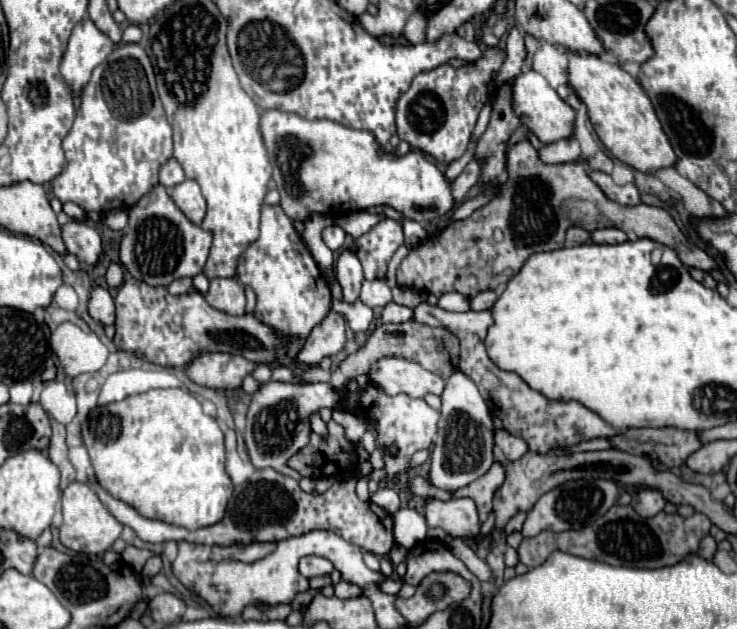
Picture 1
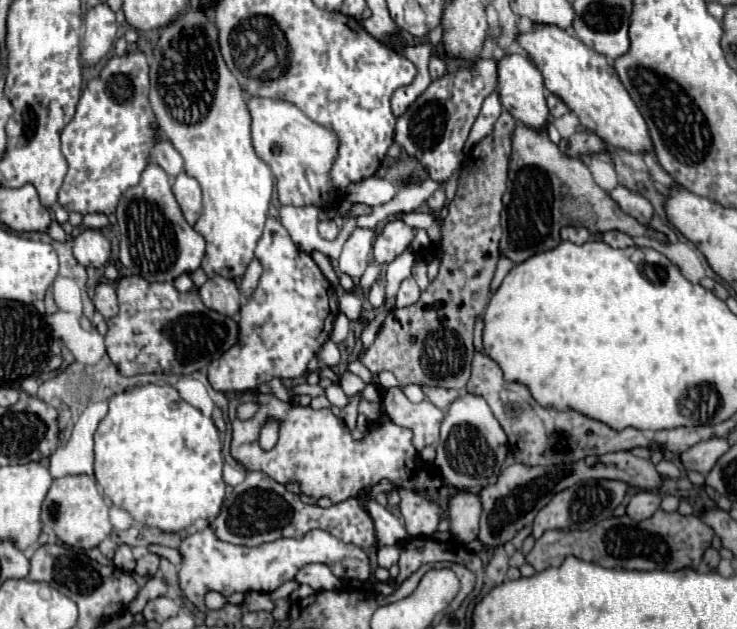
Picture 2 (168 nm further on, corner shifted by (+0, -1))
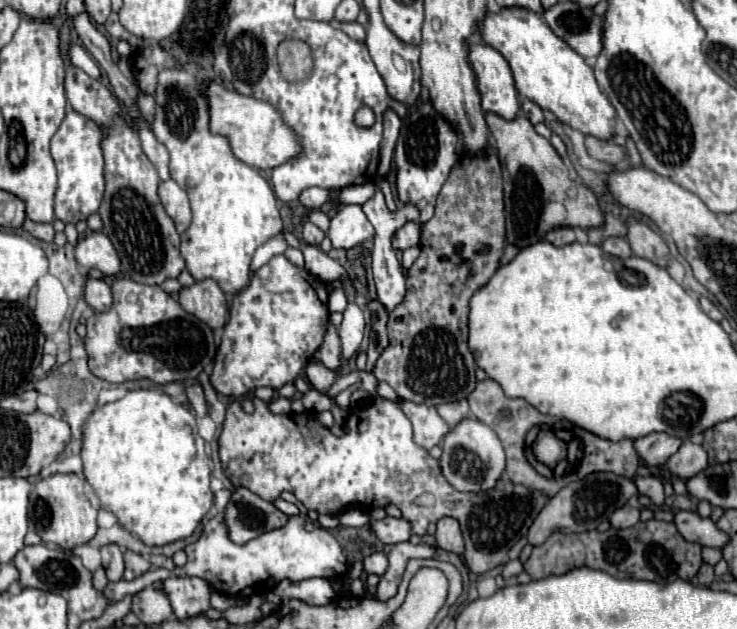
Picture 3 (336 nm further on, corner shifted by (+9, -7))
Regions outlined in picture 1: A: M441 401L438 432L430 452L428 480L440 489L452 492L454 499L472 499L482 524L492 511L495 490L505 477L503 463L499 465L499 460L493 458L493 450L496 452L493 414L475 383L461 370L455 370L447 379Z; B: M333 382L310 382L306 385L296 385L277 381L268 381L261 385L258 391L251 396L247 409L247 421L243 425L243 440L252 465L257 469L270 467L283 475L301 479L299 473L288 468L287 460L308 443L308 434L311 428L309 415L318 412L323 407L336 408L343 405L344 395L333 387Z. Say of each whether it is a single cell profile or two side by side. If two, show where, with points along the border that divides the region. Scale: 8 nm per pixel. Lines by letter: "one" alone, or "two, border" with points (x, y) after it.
A: two, border (496, 460), (477, 479), (451, 491)
B: one

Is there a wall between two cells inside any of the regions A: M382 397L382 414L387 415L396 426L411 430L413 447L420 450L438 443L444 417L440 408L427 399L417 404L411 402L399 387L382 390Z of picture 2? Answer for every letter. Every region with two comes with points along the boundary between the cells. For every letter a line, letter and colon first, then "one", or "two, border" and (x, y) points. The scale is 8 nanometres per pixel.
A: one

